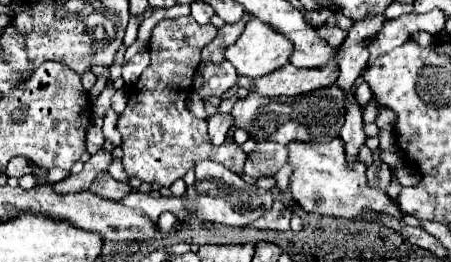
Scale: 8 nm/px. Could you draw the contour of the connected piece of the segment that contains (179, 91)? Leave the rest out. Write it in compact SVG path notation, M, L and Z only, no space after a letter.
M193 16L161 20L153 28L149 40L151 64L131 88L127 108L117 122L117 130L123 136L123 168L129 176L149 184L157 182L159 186L171 186L195 166L195 160L215 160L237 174L243 172L247 154L233 140L225 140L219 148L211 146L205 120L189 114L185 106L185 100L191 94L191 80L201 64L201 50L215 38L215 32L215 26L201 26Z

